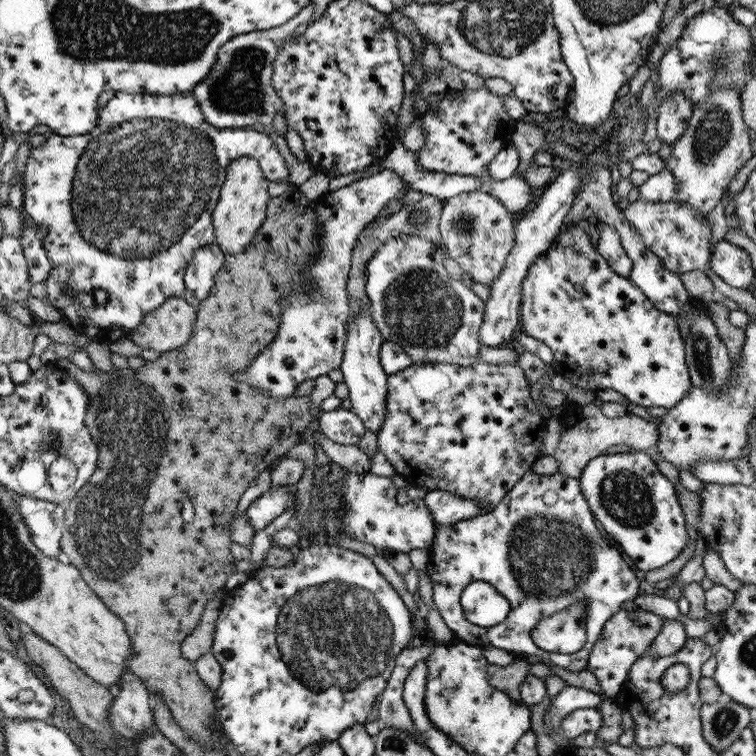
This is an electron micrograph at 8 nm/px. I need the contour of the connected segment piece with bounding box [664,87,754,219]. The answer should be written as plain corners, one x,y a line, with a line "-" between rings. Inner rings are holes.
722,87
714,93
710,93
706,100
693,107
692,117
688,121
684,135
674,142
670,157
664,162
665,169
674,176
676,184
678,184
678,192
676,192
673,200
682,203
682,205
686,203
686,205
694,207
696,211
700,211
700,215
704,219
707,219
709,211
728,192
728,184
736,175
736,171
742,169
748,160
754,156
749,130
742,116
740,89

